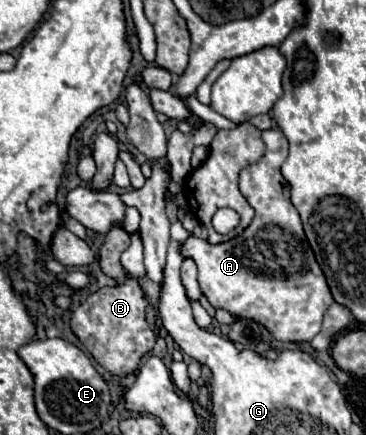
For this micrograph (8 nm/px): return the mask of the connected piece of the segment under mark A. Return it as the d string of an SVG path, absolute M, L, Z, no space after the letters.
M279 129L261 135L267 145L265 155L239 173L239 191L255 209L251 225L237 239L221 245L209 245L189 235L179 253L183 259L195 261L201 291L215 309L261 323L281 343L311 341L321 331L323 315L333 297L305 239L299 213L289 201L289 183L279 171L287 159L289 143Z

